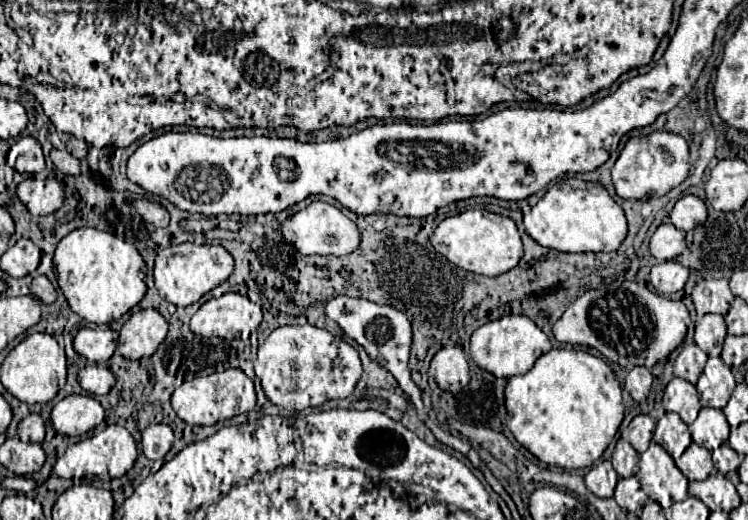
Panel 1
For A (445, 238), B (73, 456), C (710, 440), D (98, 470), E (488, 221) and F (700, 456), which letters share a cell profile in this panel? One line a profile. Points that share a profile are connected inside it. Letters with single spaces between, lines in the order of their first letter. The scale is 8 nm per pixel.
A E
B D
C
F

